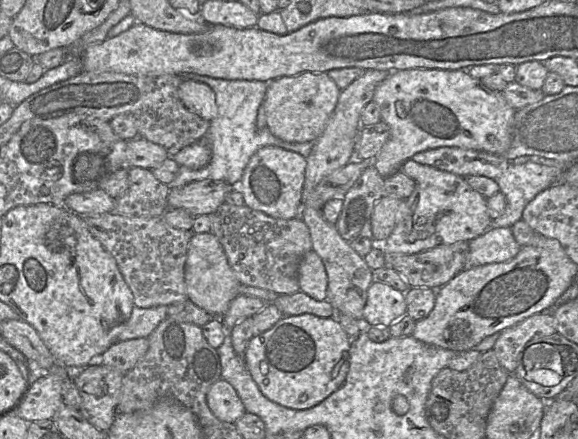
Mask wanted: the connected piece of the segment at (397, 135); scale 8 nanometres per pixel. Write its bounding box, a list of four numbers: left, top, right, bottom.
[373,69,515,178]

